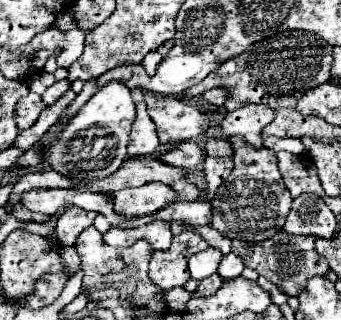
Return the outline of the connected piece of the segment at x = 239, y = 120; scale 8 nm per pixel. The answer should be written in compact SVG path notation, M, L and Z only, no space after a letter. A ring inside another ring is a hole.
M243 105L231 113L225 115L221 121L221 131L227 139L241 137L245 139L253 149L263 147L261 129L273 119L273 111L269 107L261 105Z

